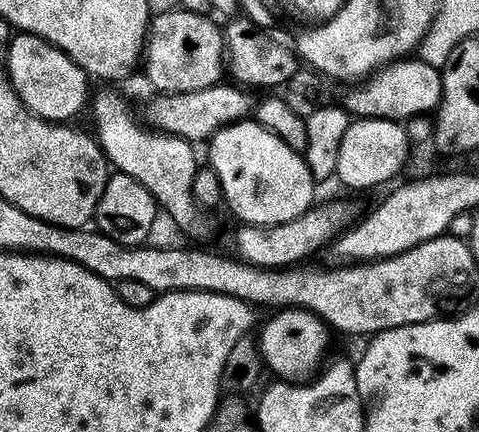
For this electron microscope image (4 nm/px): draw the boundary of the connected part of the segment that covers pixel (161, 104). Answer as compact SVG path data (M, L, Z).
M216 84L209 88L201 88L193 92L181 92L180 94L156 93L155 99L147 106L146 121L154 129L172 134L178 138L196 140L195 138L210 139L211 135L218 132L222 126L230 126L232 122L242 122L252 113L252 91L238 84L223 86Z

